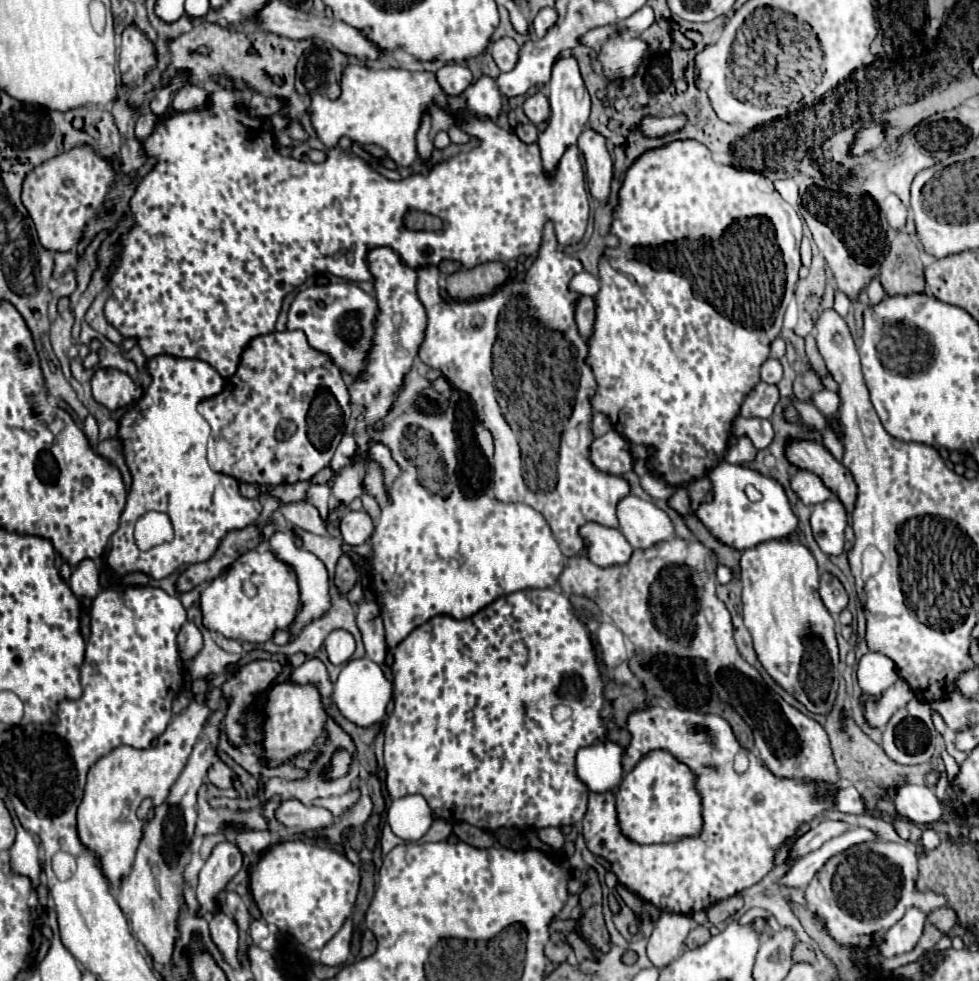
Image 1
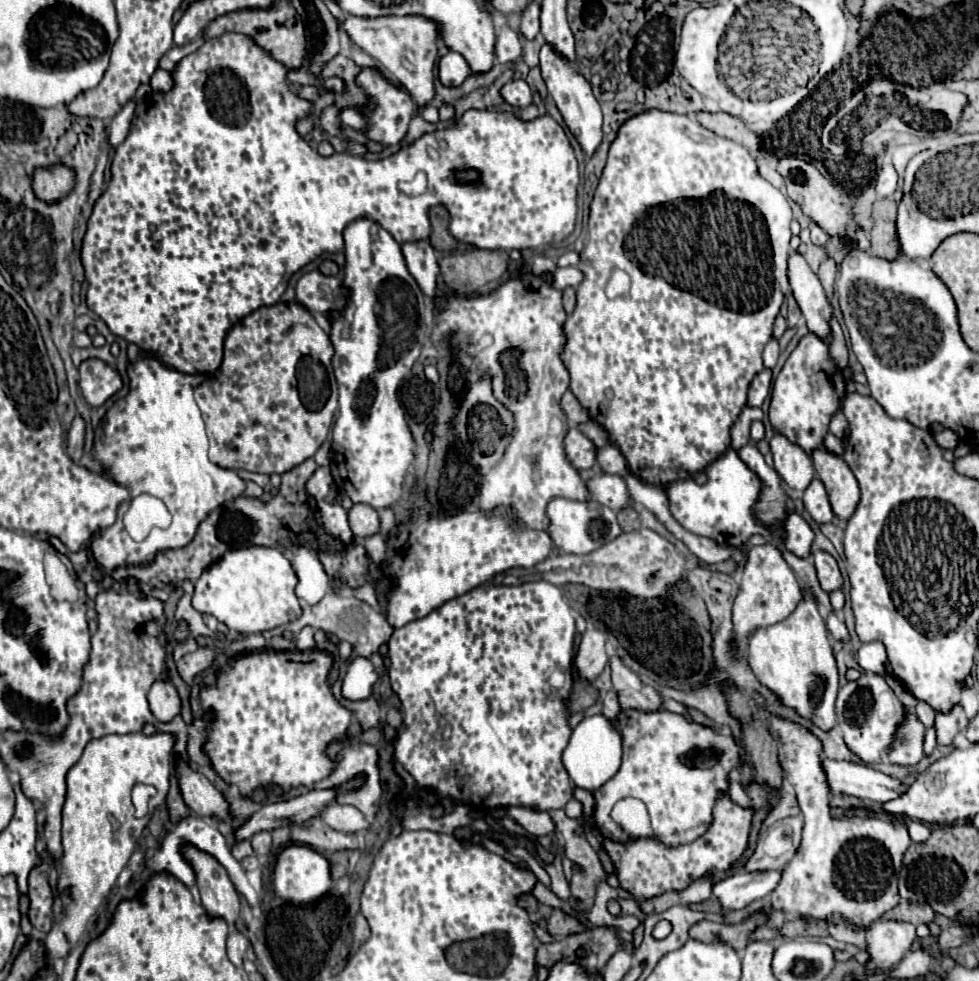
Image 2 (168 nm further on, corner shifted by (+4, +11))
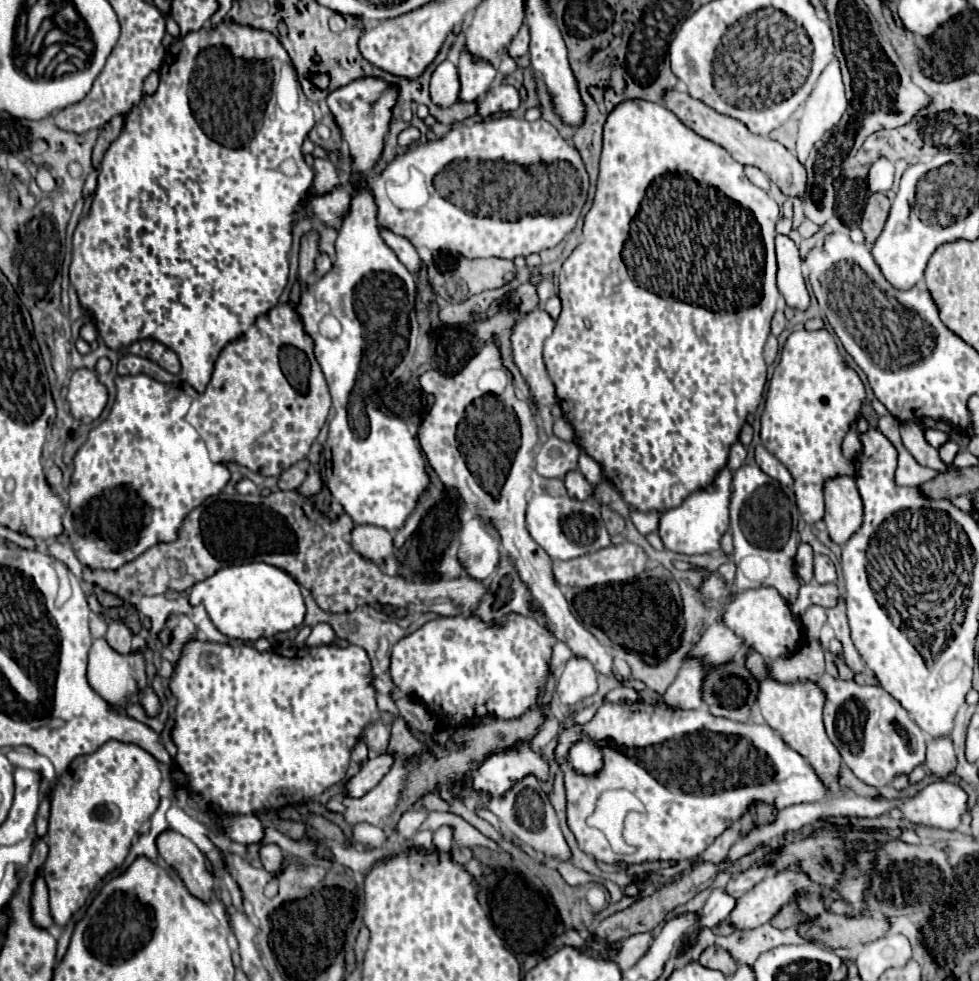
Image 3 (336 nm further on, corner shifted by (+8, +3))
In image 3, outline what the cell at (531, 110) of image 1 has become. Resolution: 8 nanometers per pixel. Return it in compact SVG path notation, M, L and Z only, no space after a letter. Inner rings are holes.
M494 84L482 102L478 102L476 114L478 116L492 116L498 112L514 112L520 106L520 96L518 90L510 84Z

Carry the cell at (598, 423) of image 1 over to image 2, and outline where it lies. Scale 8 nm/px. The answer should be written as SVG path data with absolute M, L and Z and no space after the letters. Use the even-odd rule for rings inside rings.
M570 390L562 396L562 408L564 408L564 412L566 412L568 424L572 424L572 426L580 426L580 424L590 422L590 414L588 414L588 410L578 402L578 398L576 398Z

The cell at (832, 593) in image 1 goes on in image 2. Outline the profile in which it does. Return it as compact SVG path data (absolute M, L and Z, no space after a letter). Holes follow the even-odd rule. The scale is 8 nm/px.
M816 552L814 562L816 562L820 588L824 592L828 592L828 594L834 592L834 590L840 590L842 588L842 574L838 570L836 560L828 552Z

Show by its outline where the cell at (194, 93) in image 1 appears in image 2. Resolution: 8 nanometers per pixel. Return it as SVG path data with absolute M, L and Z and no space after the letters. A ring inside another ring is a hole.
M156 70L152 80L150 80L150 86L152 90L158 90L158 92L170 92L174 88L174 78L172 78L172 72L166 72L166 70Z

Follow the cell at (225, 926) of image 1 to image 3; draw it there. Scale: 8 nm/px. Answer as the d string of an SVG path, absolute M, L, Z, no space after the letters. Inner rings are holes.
M168 828L158 834L156 848L160 858L178 872L188 892L208 902L214 892L214 876L208 870L206 856L198 850L198 846L186 836Z

